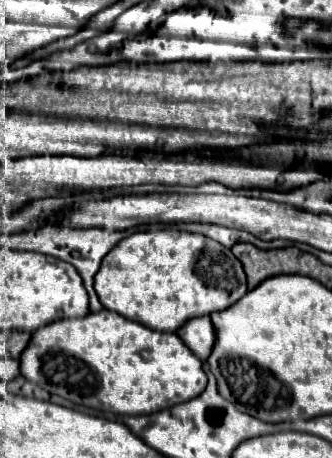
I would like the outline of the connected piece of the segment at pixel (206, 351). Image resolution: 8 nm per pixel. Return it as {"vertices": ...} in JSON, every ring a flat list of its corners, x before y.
{"vertices":[[209,316,193,318,191,322,187,322,187,326,181,326,181,330,177,334,179,334,179,338,183,338,183,342,187,342,187,334,189,334,189,348,199,360,209,358,209,354,213,352,215,340,217,340,215,328,213,328,213,322]]}

